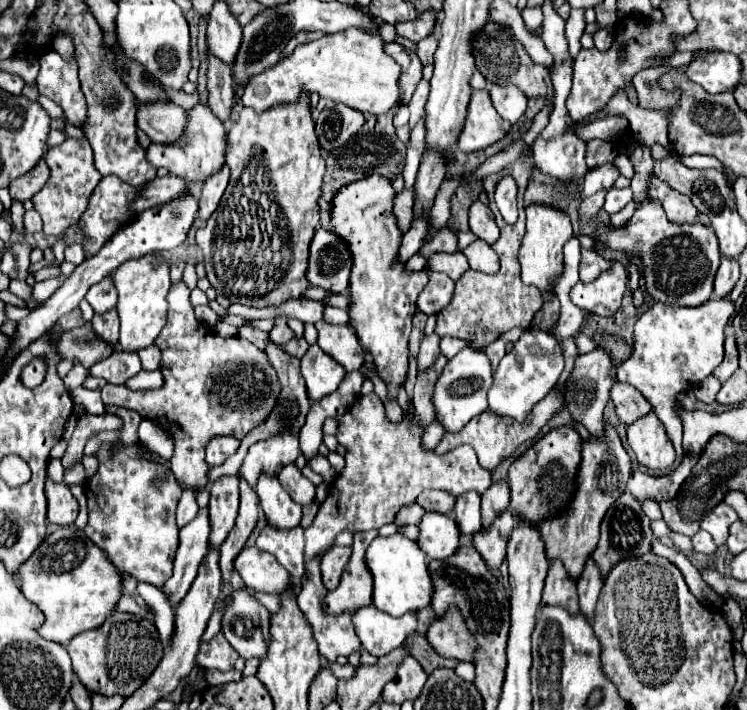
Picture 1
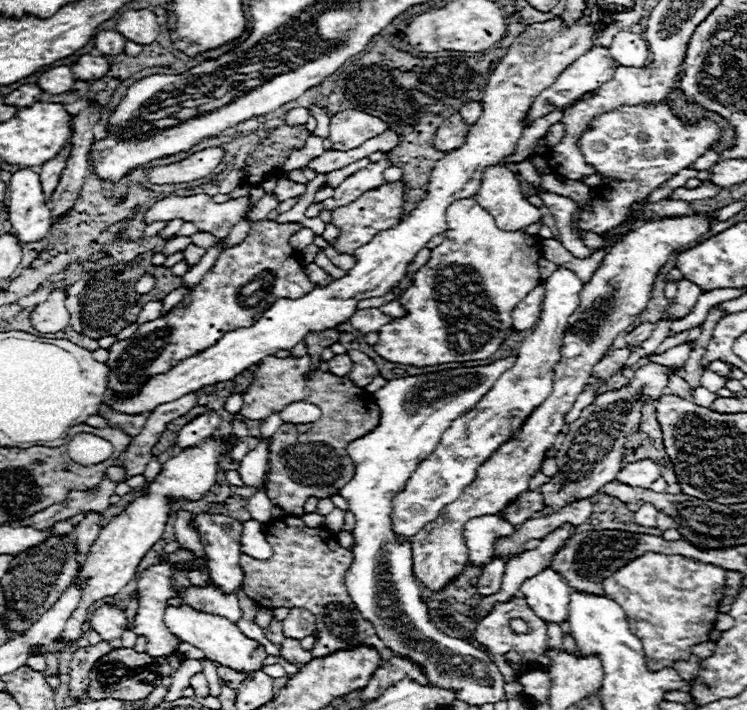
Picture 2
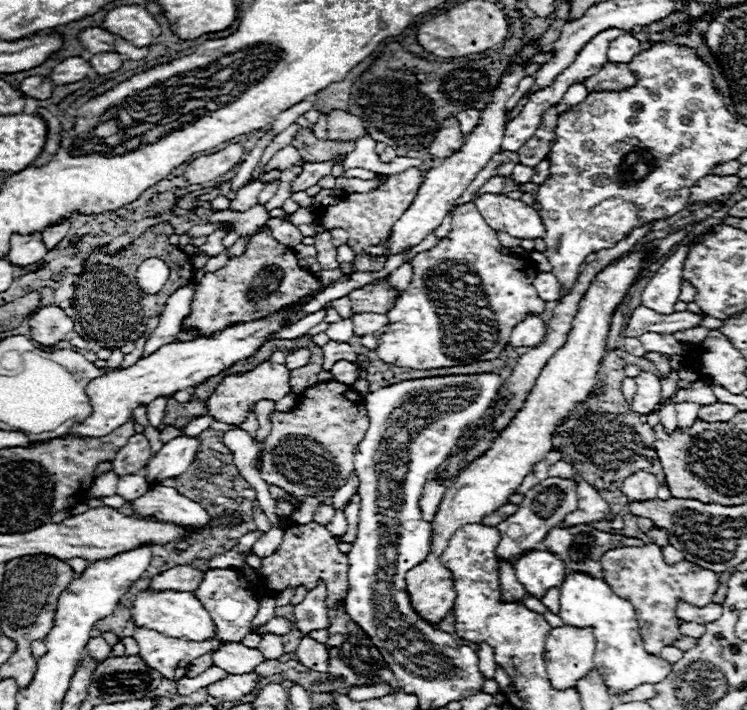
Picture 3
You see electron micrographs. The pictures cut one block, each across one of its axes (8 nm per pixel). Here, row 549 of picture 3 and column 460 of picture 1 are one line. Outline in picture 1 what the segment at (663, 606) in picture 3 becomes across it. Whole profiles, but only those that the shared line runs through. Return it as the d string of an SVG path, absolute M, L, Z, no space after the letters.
M456 608L448 610L444 618L438 618L428 628L428 642L446 658L472 660L472 652L476 650L476 642Z

